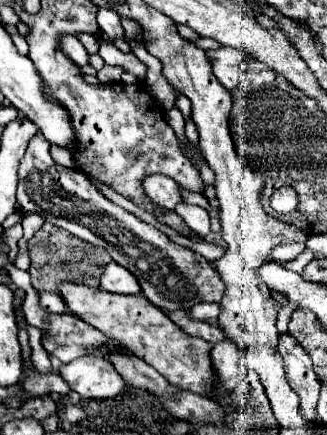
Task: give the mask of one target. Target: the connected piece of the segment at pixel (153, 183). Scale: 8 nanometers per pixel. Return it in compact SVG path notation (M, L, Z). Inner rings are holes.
M147 175L147 179L143 179L143 189L153 203L165 209L175 209L175 205L181 203L179 185L167 175Z

